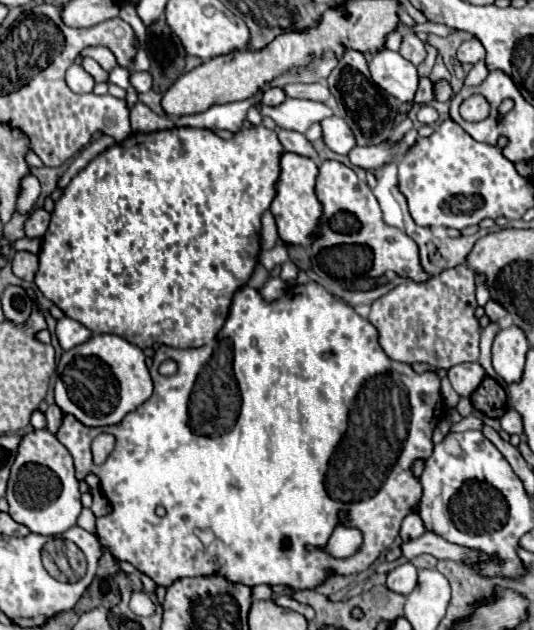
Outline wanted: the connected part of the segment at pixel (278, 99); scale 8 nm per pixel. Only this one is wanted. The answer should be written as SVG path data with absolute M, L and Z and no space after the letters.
M268 88L268 90L264 92L264 96L262 96L262 102L264 102L266 106L278 106L278 104L284 102L284 98L286 98L286 94L284 94L282 88Z

